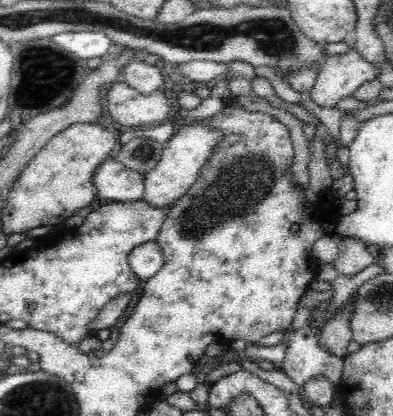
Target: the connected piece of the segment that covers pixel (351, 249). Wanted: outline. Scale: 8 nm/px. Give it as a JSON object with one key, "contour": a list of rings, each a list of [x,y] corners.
{"contour":[[[341,236],[340,238],[341,249],[334,263],[340,276],[352,278],[375,262],[375,252],[361,241],[359,242],[357,237]]]}

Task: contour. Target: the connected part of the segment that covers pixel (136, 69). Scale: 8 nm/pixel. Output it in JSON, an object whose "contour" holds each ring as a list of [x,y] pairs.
{"contour":[[[134,58],[124,66],[121,72],[124,82],[132,88],[149,93],[154,90],[163,90],[164,76],[156,65],[148,65],[139,58]]]}

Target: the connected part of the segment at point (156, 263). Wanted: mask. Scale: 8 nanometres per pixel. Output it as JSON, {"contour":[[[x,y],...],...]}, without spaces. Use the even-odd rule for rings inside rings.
{"contour":[[[155,241],[138,246],[130,251],[129,266],[132,273],[140,280],[148,280],[164,267],[161,247]]]}

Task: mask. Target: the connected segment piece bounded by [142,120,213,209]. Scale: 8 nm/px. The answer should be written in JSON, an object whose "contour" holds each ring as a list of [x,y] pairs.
{"contour":[[[194,120],[183,127],[178,128],[166,142],[160,160],[152,170],[144,172],[144,192],[142,196],[146,205],[153,209],[163,209],[164,206],[171,206],[177,199],[188,193],[189,187],[196,182],[197,171],[201,164],[208,159],[209,152],[213,147],[212,133],[208,129],[200,128],[196,124],[200,120]]]}

